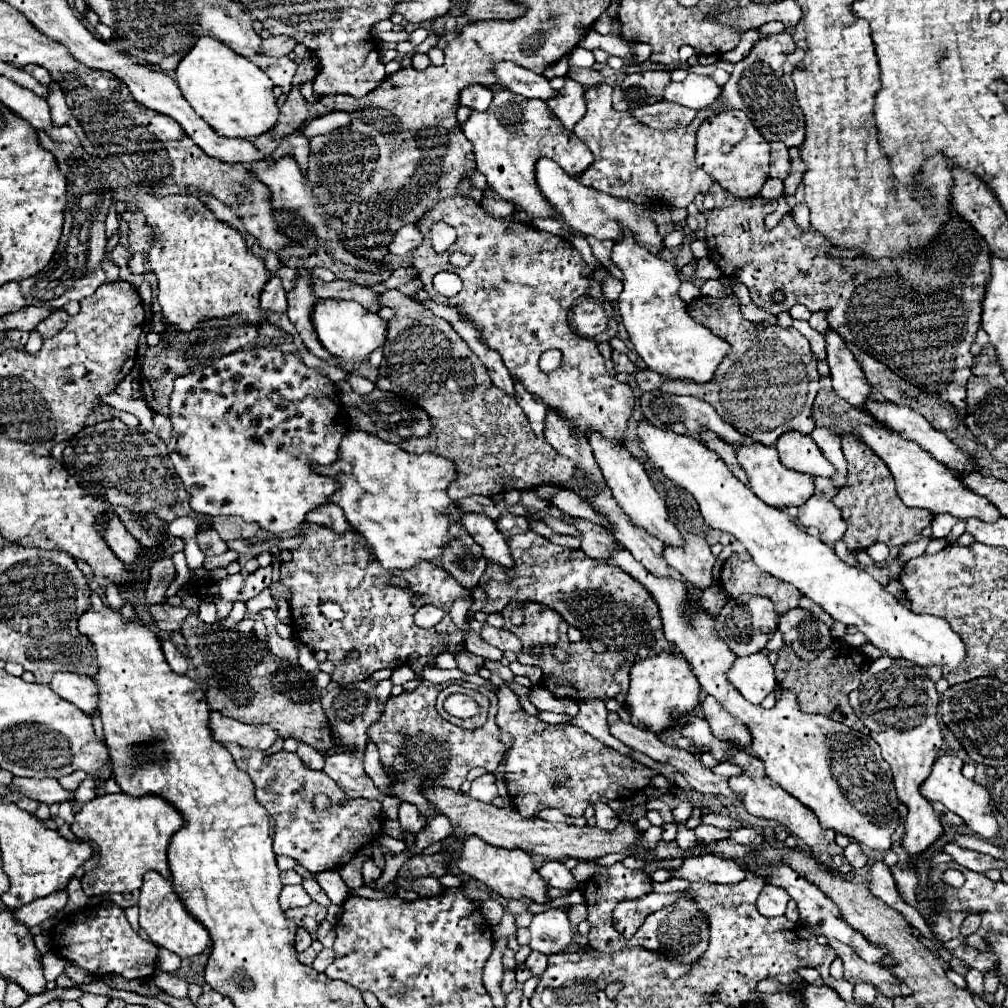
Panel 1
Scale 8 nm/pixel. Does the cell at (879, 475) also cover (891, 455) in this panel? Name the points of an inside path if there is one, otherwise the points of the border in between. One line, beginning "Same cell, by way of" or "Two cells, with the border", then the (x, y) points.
Two cells, with the border (852, 433), (852, 435), (858, 436), (867, 444), (886, 464), (886, 467), (893, 475), (897, 494), (903, 501), (903, 504), (911, 508), (923, 509)

